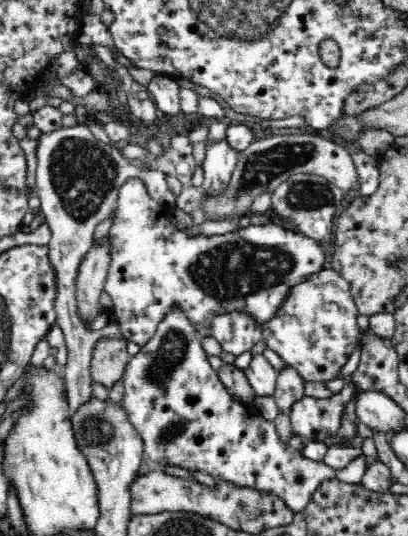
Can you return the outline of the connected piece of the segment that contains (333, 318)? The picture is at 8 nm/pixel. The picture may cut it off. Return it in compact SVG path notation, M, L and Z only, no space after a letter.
M323 269L300 285L288 296L276 317L261 327L261 341L273 349L281 359L297 369L308 382L324 382L337 377L338 371L348 362L351 352L355 350L357 336L361 328L357 325L358 310L350 291L349 283L333 269Z

